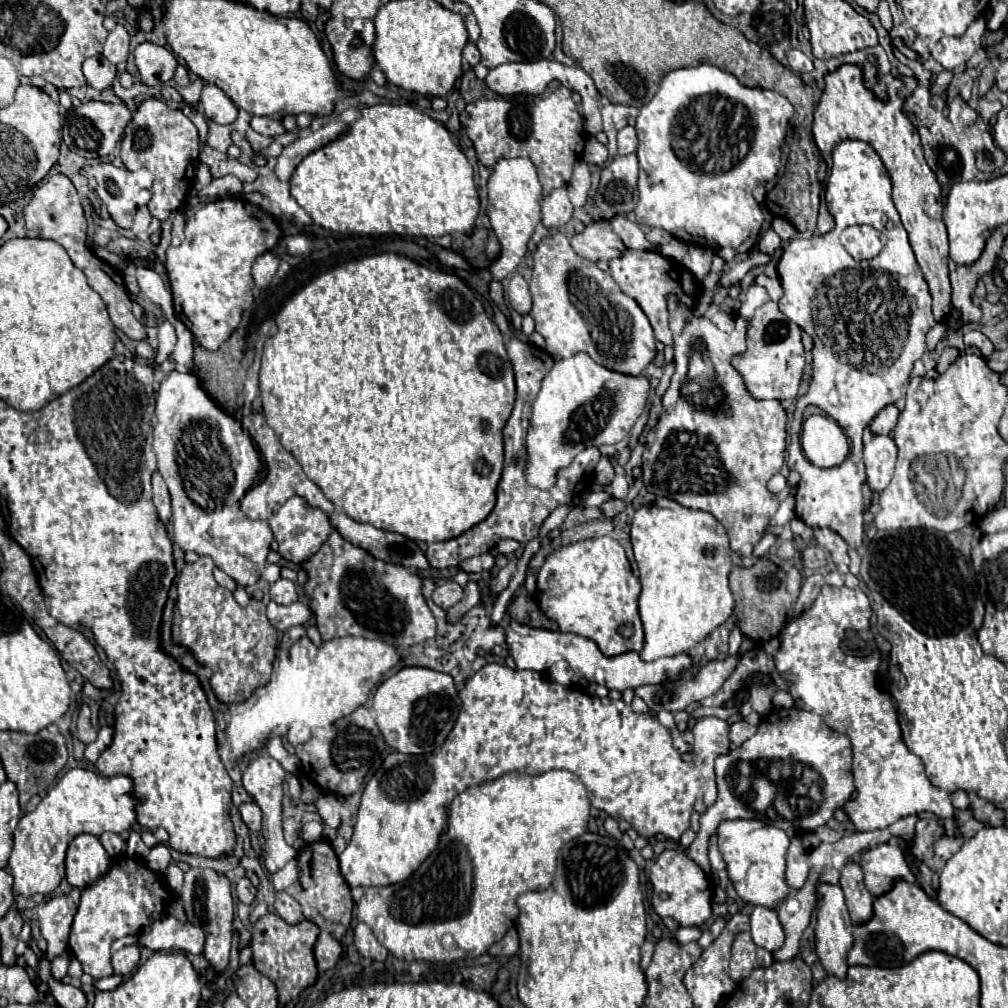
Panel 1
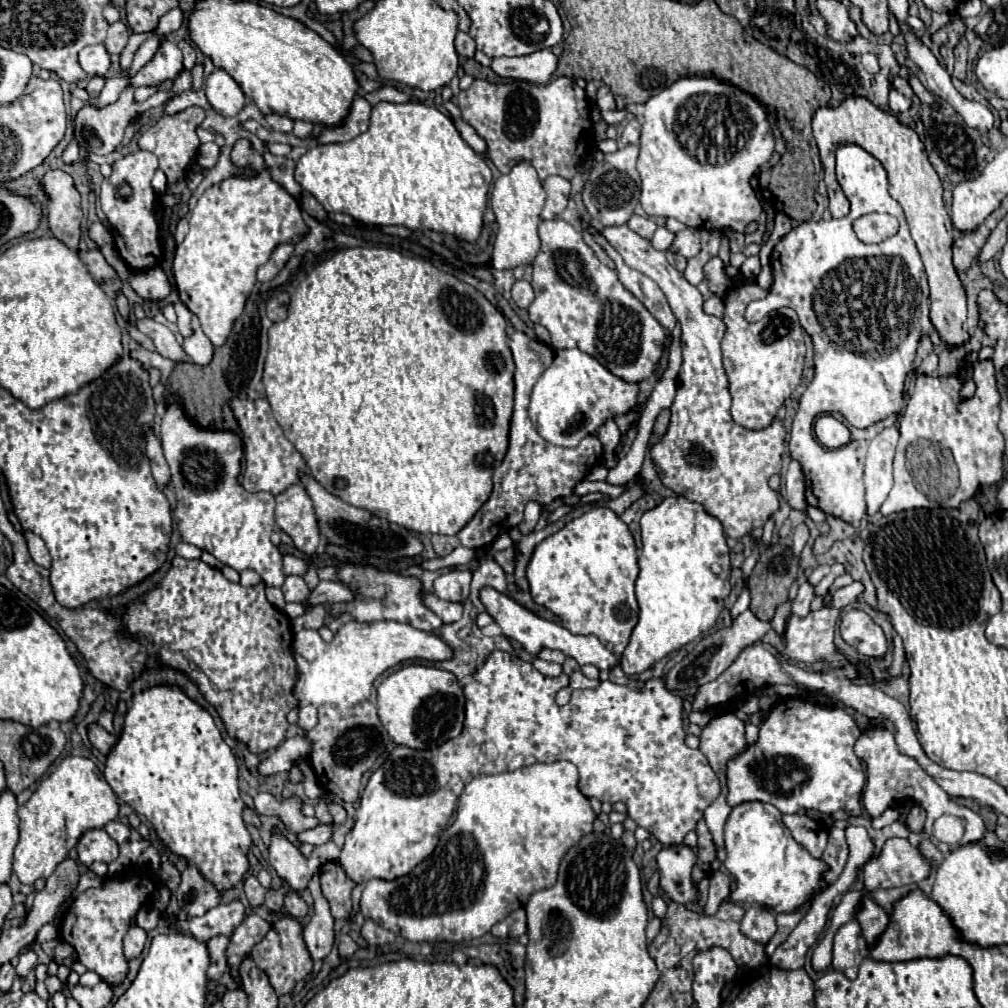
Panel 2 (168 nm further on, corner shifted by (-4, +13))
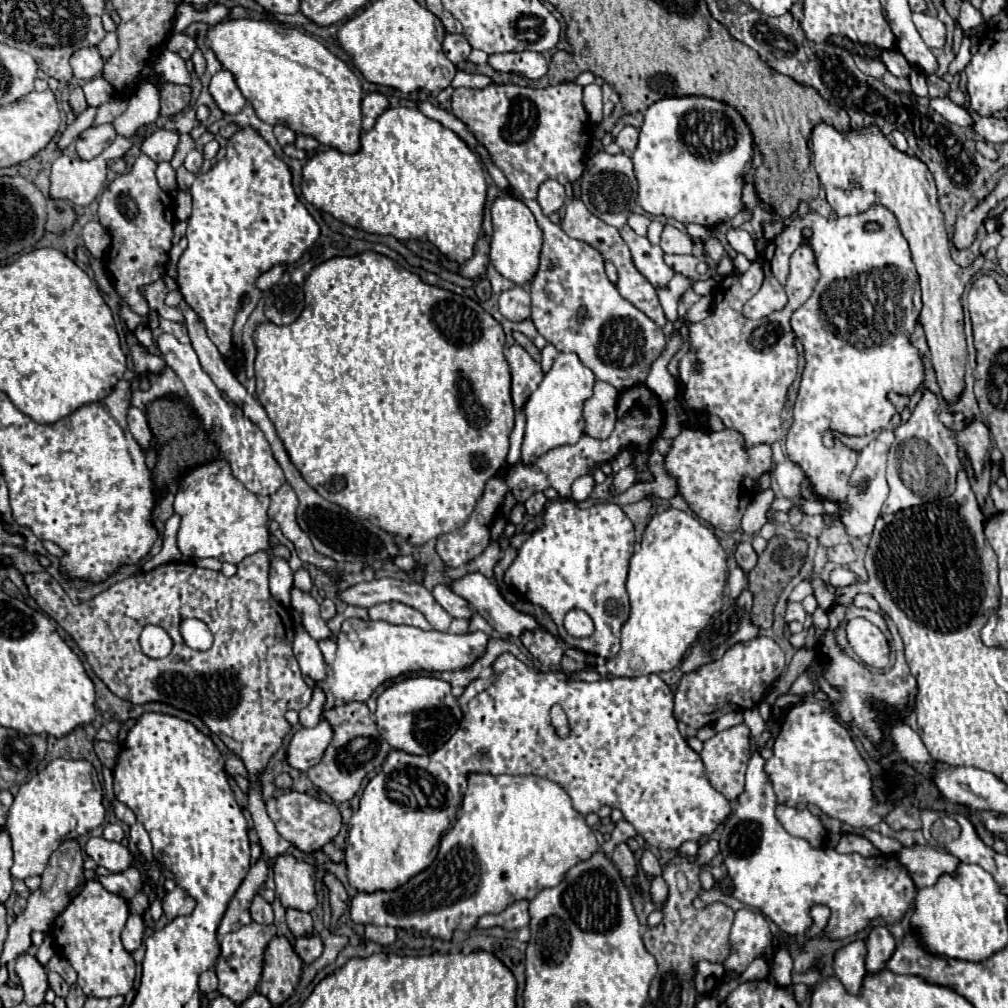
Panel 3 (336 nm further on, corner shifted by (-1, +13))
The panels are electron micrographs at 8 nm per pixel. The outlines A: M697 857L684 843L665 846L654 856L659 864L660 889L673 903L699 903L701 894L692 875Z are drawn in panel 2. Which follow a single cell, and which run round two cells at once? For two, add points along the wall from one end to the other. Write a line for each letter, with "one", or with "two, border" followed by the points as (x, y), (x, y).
A: one

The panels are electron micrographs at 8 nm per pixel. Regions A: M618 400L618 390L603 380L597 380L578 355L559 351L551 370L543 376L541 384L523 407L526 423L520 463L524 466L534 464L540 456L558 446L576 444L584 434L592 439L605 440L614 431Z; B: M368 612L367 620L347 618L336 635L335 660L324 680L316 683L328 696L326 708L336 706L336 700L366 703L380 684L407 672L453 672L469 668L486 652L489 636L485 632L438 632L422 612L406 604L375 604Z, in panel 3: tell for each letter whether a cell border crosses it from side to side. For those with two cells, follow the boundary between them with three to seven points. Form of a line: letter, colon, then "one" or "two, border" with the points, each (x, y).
A: two, border (596, 379), (593, 383), (592, 391), (582, 405), (583, 430), (585, 433)
B: two, border (368, 619), (381, 620), (393, 624), (408, 624), (424, 630), (431, 629)

